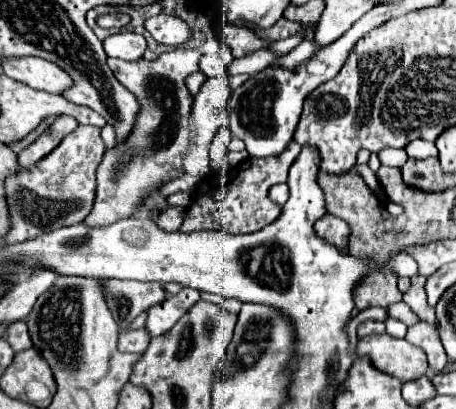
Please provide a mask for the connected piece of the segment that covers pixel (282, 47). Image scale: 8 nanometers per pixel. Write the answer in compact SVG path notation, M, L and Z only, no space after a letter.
M303 31L297 33L297 35L293 35L293 37L287 37L287 39L283 39L283 41L275 41L273 45L269 45L269 51L273 51L275 55L285 55L285 53L289 53L293 47L297 47L297 45L301 43L301 39L303 39Z

